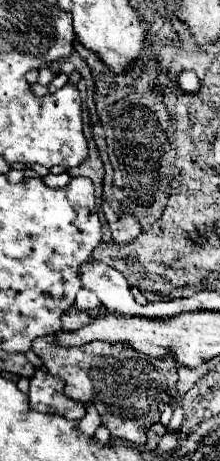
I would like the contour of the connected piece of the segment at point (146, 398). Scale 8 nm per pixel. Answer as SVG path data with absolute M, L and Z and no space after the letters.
M57 333L35 339L33 351L43 359L45 367L49 369L51 375L57 375L65 381L65 395L75 403L93 405L99 411L103 425L109 423L109 419L111 419L111 437L113 439L123 439L133 445L143 445L147 441L145 431L153 423L159 421L163 407L169 403L171 393L175 391L177 361L173 357L163 357L163 361L159 361L157 357L147 357L145 353L135 353L135 349L131 349L131 345L107 345L103 341L67 349L67 347L55 345L55 337L57 337Z

